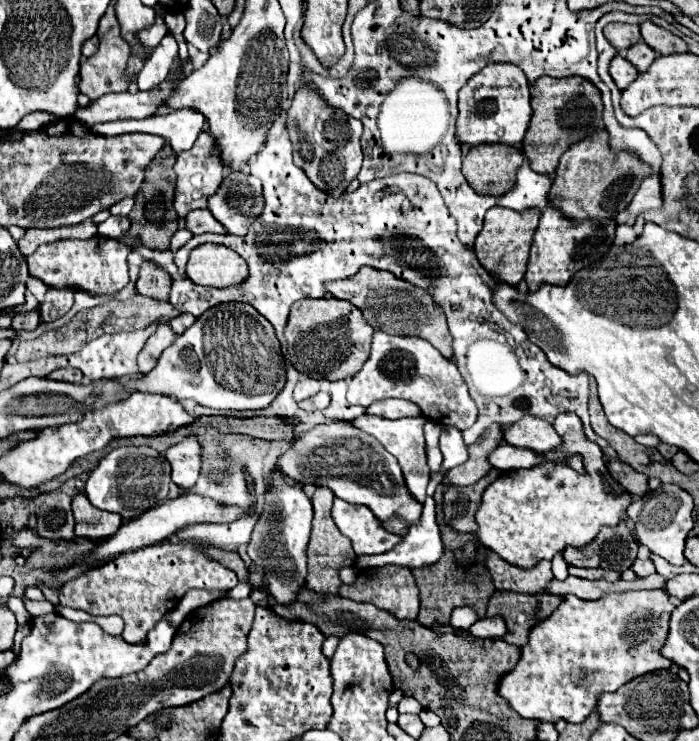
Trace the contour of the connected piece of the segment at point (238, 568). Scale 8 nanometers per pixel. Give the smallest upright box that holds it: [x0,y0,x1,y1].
[205,546,247,582]

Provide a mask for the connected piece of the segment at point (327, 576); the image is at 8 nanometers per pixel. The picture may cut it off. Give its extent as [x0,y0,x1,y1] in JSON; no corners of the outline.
[307,488,357,594]

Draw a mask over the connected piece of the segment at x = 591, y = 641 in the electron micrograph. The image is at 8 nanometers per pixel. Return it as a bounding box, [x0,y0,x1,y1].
[499,590,675,724]

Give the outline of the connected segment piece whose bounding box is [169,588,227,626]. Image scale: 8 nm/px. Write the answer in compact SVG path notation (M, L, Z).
M205 588L189 590L189 592L183 596L183 600L179 602L179 606L177 606L173 612L169 612L171 622L177 626L177 624L183 622L183 618L185 618L189 612L193 612L195 608L201 608L201 606L213 602L213 600L219 600L219 598L223 598L225 594L227 594L227 592L213 592L213 590L205 590Z

